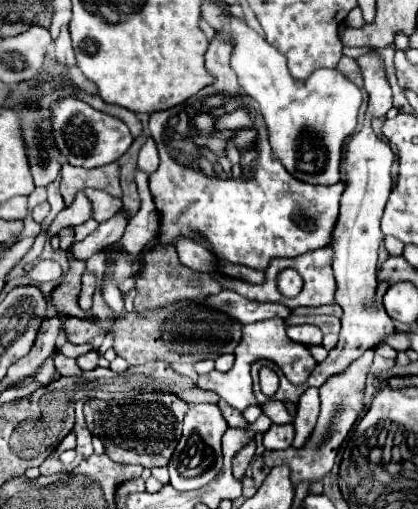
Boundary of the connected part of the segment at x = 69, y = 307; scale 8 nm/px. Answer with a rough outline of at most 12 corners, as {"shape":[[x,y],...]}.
{"shape":[[68,257],[68,273],[50,293],[62,315],[94,321],[78,305],[80,277],[86,263]]}

